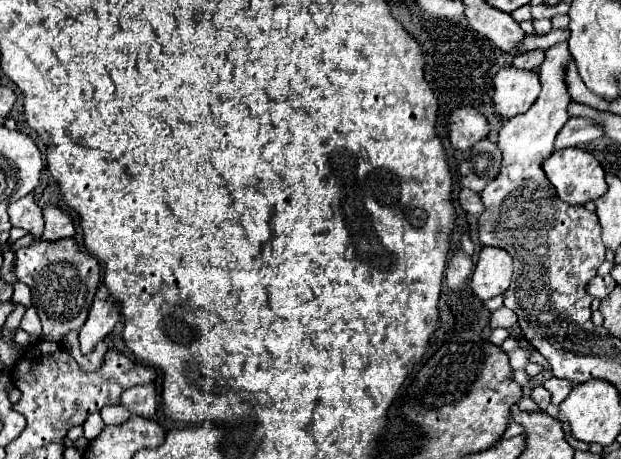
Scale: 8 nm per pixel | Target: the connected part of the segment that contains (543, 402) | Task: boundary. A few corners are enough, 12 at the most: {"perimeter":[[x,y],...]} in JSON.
{"perimeter":[[539,384],[533,388],[531,398],[541,410],[551,404],[551,394]]}

